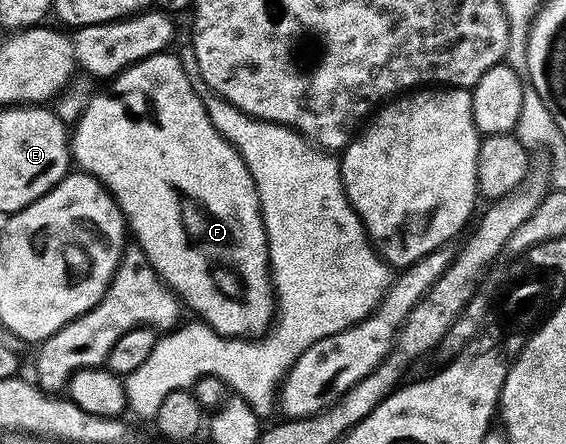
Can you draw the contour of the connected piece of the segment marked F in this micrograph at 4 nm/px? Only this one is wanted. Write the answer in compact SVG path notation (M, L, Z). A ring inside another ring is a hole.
M171 51L159 52L156 56L146 58L137 64L131 64L107 81L108 89L100 92L84 108L80 121L70 132L70 151L75 167L82 172L97 176L108 193L116 200L120 213L124 215L127 231L135 243L144 252L144 257L158 274L158 278L176 293L181 305L188 308L214 331L223 336L237 338L259 338L272 327L276 315L276 294L272 286L272 274L268 262L268 239L264 229L264 219L260 213L258 190L254 186L254 178L246 166L246 162L236 153L236 147L213 126L200 101L200 95L192 84L192 76L180 65L179 55Z

